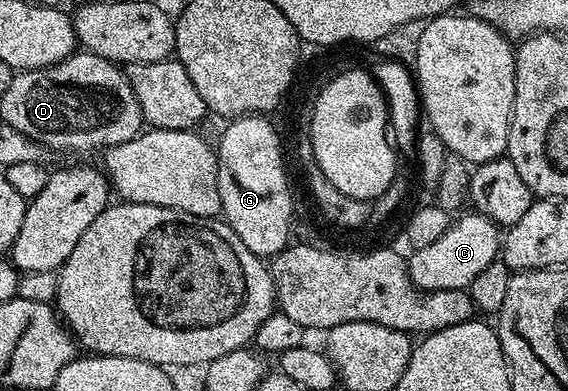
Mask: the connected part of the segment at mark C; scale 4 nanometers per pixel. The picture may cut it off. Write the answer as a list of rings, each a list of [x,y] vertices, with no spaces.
[[[462,213],[457,216],[451,222],[449,229],[444,233],[444,237],[439,237],[438,240],[432,241],[432,245],[424,245],[423,247],[417,248],[413,252],[414,256],[409,256],[408,266],[410,269],[410,276],[412,281],[418,287],[420,291],[439,291],[440,289],[466,289],[469,288],[472,281],[476,281],[476,277],[480,277],[480,273],[484,273],[484,269],[488,269],[488,265],[492,265],[496,262],[500,255],[500,228],[497,223],[493,223],[487,215],[481,215],[479,213],[471,213],[472,215],[466,215]]]

